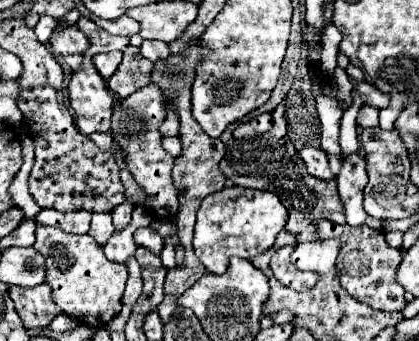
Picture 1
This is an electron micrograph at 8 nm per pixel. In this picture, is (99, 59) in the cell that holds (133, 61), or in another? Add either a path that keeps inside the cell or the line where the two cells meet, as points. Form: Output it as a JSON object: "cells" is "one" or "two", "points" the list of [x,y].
{"cells":"two","points":[[107,81],[112,77],[112,74],[116,72],[118,66],[122,63],[122,50]]}

